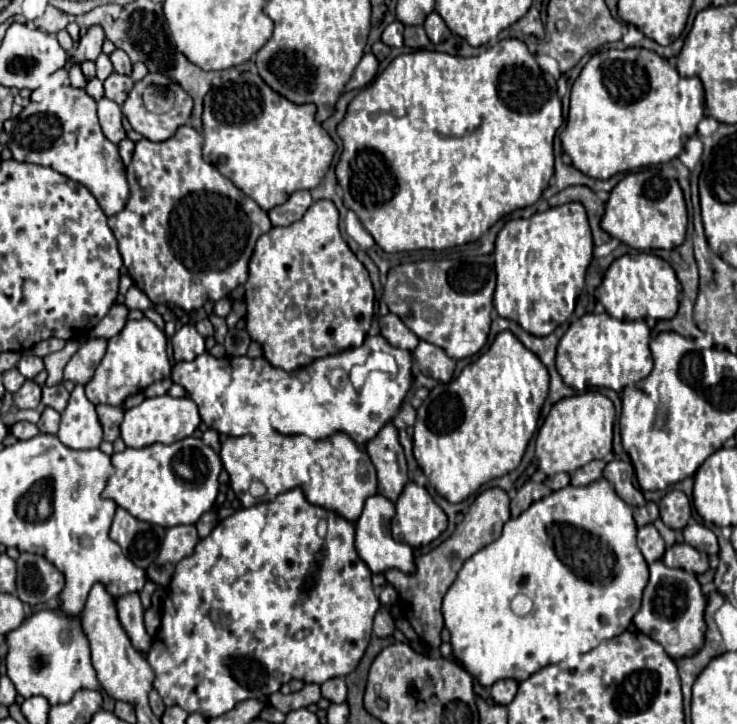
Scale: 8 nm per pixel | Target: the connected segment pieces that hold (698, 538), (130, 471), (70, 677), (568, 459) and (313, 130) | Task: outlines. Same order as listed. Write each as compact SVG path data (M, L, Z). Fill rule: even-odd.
M692 522L692 524L688 524L688 526L682 530L682 534L684 534L684 540L686 540L690 546L698 548L700 552L718 554L718 538L716 538L716 534L714 534L710 528L706 528L704 524Z
M184 438L168 446L150 444L144 448L126 448L120 454L112 454L112 460L116 470L102 496L112 498L120 508L138 516L138 520L164 528L196 524L216 500L222 462L220 456L200 438Z
M40 610L10 632L6 642L8 678L24 698L42 694L54 706L70 702L78 690L96 690L100 686L96 680L96 670L90 662L90 646L78 618L66 616L60 610Z
M584 392L572 398L562 398L552 406L536 435L536 458L540 468L548 476L558 472L572 474L576 468L582 468L592 460L602 460L612 452L614 420L614 404L600 392Z
M242 72L238 80L214 86L204 98L204 158L246 196L250 196L262 210L268 212L270 208L284 204L292 192L316 188L332 162L336 144L314 120L314 112L314 104L294 104L282 94L274 92L258 76L258 72Z

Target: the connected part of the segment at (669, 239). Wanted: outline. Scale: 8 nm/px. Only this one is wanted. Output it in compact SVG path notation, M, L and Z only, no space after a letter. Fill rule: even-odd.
M642 168L636 172L628 172L610 192L606 202L606 210L602 216L600 226L620 242L636 248L636 250L650 250L650 248L664 248L672 250L682 244L686 236L688 212L686 202L682 196L682 188L678 180L672 176L662 176L660 168Z

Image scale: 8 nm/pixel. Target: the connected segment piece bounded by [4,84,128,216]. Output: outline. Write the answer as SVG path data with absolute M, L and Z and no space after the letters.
M64 84L46 100L30 102L16 120L6 120L4 132L8 134L8 148L12 150L14 160L50 166L84 184L94 194L106 216L114 216L124 208L128 200L128 182L118 156L118 146L102 134L96 102L84 90Z

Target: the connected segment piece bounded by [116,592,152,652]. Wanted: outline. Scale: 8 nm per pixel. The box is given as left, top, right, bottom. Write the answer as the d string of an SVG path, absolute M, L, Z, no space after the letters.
M134 592L134 594L120 598L116 602L116 610L118 610L118 620L120 620L122 628L126 630L132 646L136 650L144 650L144 652L150 650L152 638L144 630L144 610L140 604L140 596Z

